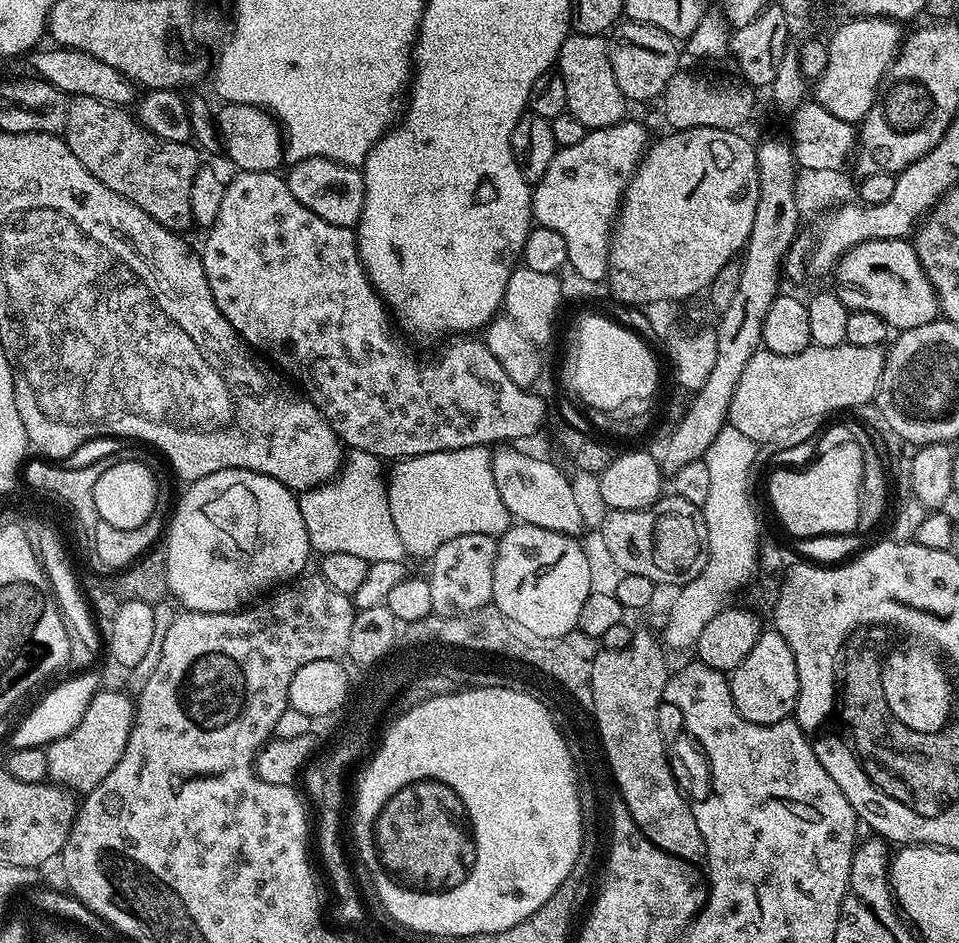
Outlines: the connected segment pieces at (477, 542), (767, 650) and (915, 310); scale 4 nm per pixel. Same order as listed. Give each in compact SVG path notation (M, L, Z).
M458 534L458 538L450 538L450 542L442 542L438 550L430 557L432 564L426 571L426 579L430 586L430 598L434 602L433 613L438 616L457 616L470 614L470 610L478 610L492 603L494 590L494 562L496 561L497 537L490 534Z
M775 630L761 631L758 642L750 649L750 654L730 674L734 706L742 718L755 724L773 724L787 720L795 713L798 698L798 666L786 638Z
M907 239L862 242L840 261L835 276L834 291L849 312L870 310L870 314L885 320L889 329L905 332L914 326L926 326L941 315L940 301L920 268L915 247Z

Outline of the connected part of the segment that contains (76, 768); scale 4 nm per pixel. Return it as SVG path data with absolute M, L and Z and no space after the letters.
M97 692L78 726L47 746L48 780L73 794L95 790L98 782L118 766L118 758L122 758L122 750L126 750L135 717L136 706L132 696L128 697L124 692Z

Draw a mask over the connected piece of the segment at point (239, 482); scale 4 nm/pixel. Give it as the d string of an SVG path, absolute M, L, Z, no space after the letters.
M231 468L230 470L218 470L201 480L191 481L185 488L188 489L185 490L184 497L181 500L179 497L175 501L174 511L167 521L166 540L168 536L168 549L164 548L162 552L166 566L168 590L173 597L176 595L176 600L180 603L179 607L181 609L190 612L239 612L241 608L251 605L257 598L263 597L269 590L275 589L281 582L295 581L307 569L304 567L308 564L308 556L313 555L313 550L312 543L308 541L308 535L306 534L306 522L302 522L300 501L297 493L293 492L291 488L282 486L282 482L278 482L266 474Z

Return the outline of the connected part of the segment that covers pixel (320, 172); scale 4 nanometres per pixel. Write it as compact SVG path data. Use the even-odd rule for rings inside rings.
M319 156L313 160L303 160L292 164L286 172L290 194L306 206L318 218L334 226L355 229L360 220L360 211L364 205L364 174L359 167L351 164L339 164Z

